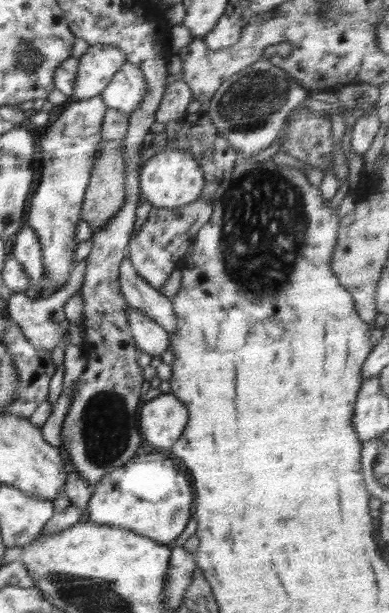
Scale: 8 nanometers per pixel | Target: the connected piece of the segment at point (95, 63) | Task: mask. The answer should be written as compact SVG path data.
M90 45L79 57L77 79L69 99L86 100L99 95L109 85L109 81L113 79L125 61L128 61L127 56L117 46Z

